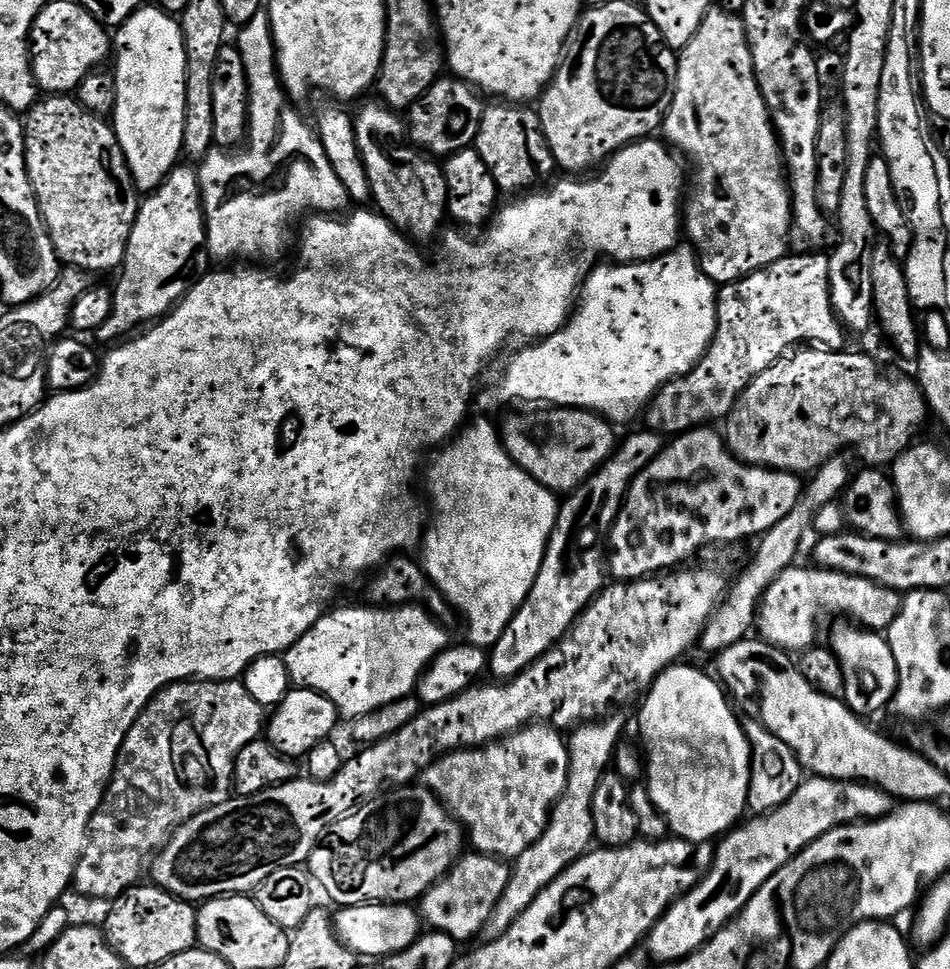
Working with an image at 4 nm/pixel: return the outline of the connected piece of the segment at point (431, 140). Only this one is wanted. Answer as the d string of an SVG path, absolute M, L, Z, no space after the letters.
M448 74L433 82L430 90L418 98L406 112L408 139L417 148L436 158L447 158L463 148L471 148L478 138L482 126L482 114L486 104L481 93L465 80Z

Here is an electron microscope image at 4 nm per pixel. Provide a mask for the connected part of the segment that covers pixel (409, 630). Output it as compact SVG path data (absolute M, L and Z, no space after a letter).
M416 604L399 606L363 606L364 608L333 607L324 613L324 617L294 646L283 653L286 670L293 685L297 688L309 688L334 702L337 713L348 722L355 722L370 710L390 706L402 698L413 695L416 684L423 672L432 665L432 659L449 647L448 632L441 621L427 607Z

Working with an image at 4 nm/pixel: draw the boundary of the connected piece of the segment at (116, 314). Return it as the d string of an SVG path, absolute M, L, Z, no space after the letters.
M184 167L173 168L172 175L141 203L140 213L136 215L134 222L134 230L130 230L128 253L124 255L123 265L118 272L120 281L114 284L112 313L110 318L106 318L104 325L96 329L95 339L116 342L135 333L141 326L148 326L159 321L180 303L189 288L200 279L205 271L204 263L209 263L210 257L206 251L208 231L204 225L204 203L200 197L200 178L195 167Z

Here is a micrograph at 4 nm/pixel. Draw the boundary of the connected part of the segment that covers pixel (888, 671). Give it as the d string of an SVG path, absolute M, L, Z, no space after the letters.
M840 622L832 632L830 647L840 659L844 674L844 695L848 709L861 718L872 718L875 712L887 709L896 696L898 666L894 662L894 650L879 631L857 626L852 622Z

